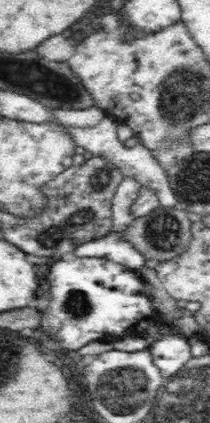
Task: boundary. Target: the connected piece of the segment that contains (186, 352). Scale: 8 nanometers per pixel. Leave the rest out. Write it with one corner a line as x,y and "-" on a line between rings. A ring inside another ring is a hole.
164,338
152,347
156,367
159,367
164,379
171,379
180,371
180,368
190,361
190,345
184,338

